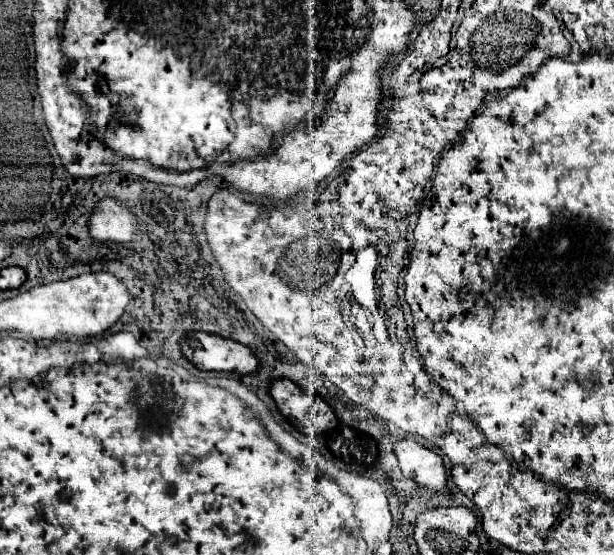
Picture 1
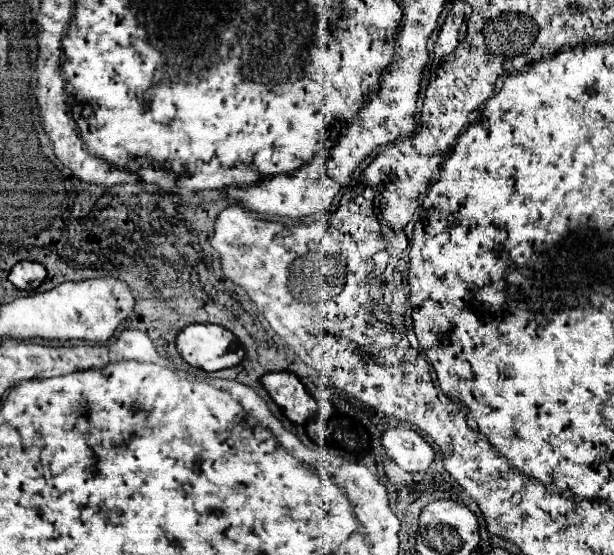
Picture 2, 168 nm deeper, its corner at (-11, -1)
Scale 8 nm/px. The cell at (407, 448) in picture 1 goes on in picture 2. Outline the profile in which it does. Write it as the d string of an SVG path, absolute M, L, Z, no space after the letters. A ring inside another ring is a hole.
M410 428L386 430L382 444L388 456L392 456L392 460L396 460L396 464L406 472L426 472L434 462L432 446Z

